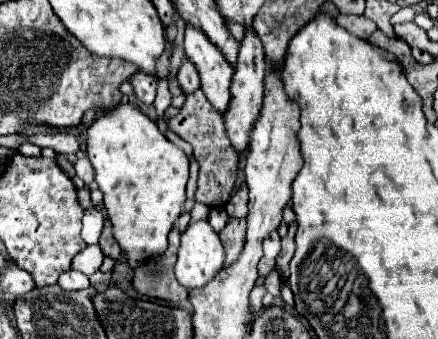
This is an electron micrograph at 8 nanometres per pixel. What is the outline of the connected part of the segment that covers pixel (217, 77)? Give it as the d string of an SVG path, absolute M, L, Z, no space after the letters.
M185 26L185 52L187 58L197 66L201 76L201 90L207 100L219 110L225 112L229 104L229 84L233 76L233 66L225 60L223 52L201 32L197 26Z

